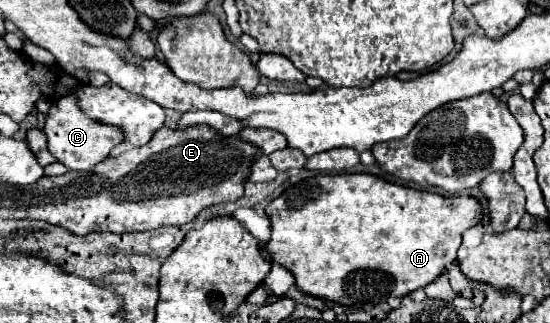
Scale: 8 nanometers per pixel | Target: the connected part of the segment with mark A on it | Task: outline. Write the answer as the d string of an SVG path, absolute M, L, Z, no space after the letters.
M321 173L321 175L309 177L297 185L291 185L289 189L285 189L277 199L273 199L267 205L265 213L271 219L271 241L265 249L269 251L273 261L281 263L283 267L287 267L293 273L297 289L301 289L309 295L315 295L323 301L335 301L341 305L365 305L365 303L379 303L379 301L385 301L389 297L405 297L411 291L433 283L445 271L445 267L457 259L457 249L461 247L461 241L463 241L461 235L467 229L475 227L483 219L483 205L477 197L441 195L441 193L433 193L433 191L419 191L419 189L389 183L389 181L385 181L377 175L371 175L371 173L339 173L339 175Z

